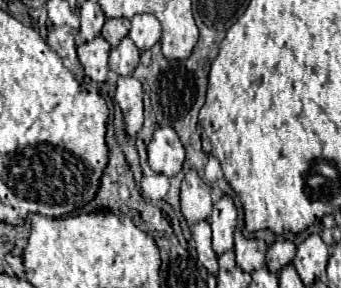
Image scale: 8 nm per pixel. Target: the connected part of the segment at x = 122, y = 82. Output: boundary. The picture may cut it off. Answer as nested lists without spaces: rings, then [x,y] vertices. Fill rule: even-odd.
[[[133,75],[119,77],[117,79],[117,91],[115,99],[125,115],[125,129],[131,137],[137,135],[137,131],[143,125],[143,87],[141,81]]]

